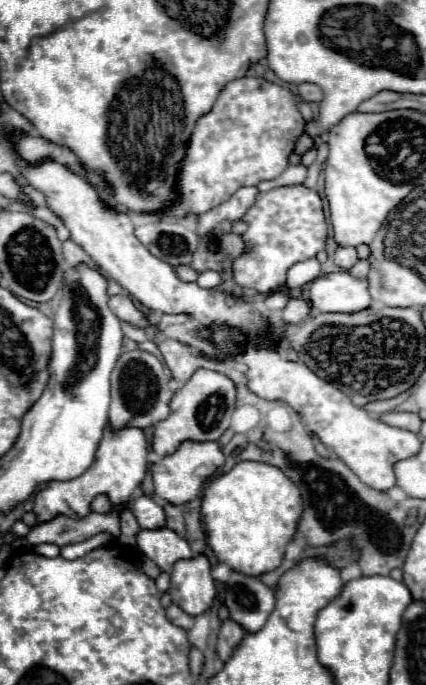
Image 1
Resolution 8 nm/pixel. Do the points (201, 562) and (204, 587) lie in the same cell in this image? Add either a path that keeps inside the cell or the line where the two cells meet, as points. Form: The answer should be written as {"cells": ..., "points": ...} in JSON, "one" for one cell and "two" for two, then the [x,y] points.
{"cells":"one","points":[[205,575]]}

